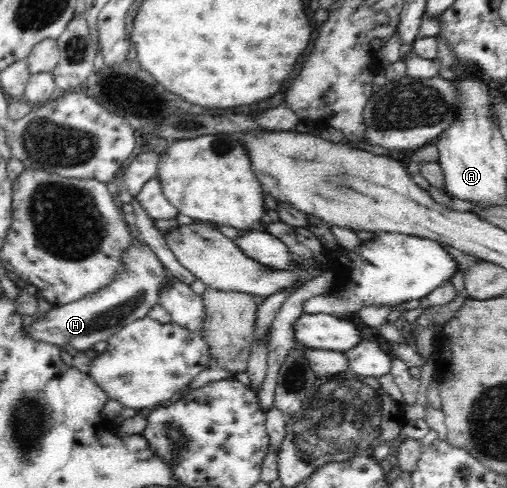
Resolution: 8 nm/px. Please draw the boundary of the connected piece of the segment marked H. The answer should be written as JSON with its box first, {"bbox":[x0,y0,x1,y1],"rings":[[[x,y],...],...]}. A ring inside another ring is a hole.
{"bbox":[22,239,168,352],"rings":[[[138,239],[121,256],[125,263],[125,270],[118,272],[110,285],[78,301],[52,306],[42,317],[35,318],[34,323],[22,325],[26,336],[36,342],[54,345],[60,348],[60,351],[66,351],[70,346],[83,352],[85,349],[92,348],[98,341],[104,341],[110,335],[118,333],[118,329],[122,329],[122,326],[144,318],[146,311],[158,303],[156,295],[162,283],[166,281],[164,273],[168,273],[150,248]]]}

